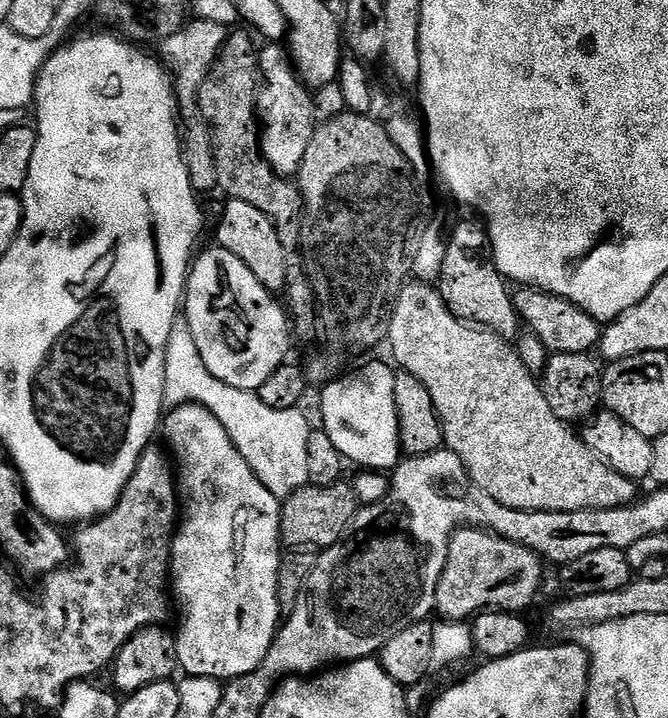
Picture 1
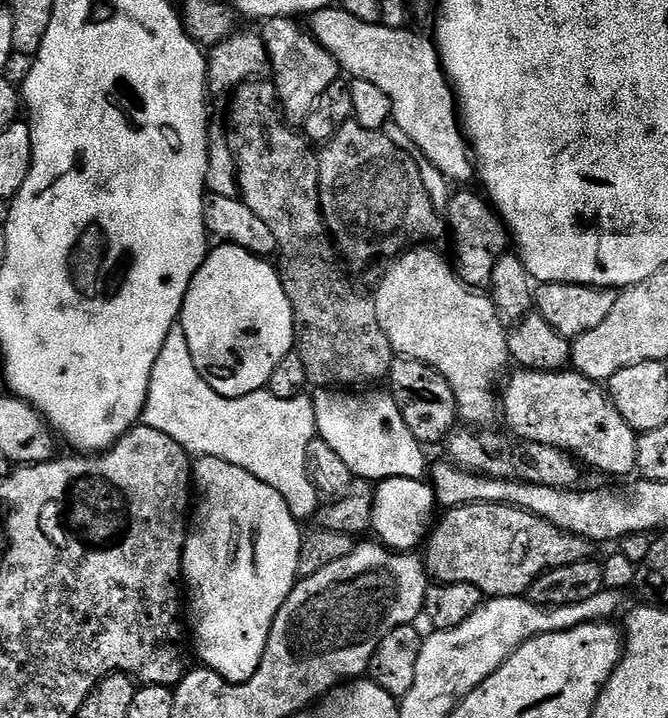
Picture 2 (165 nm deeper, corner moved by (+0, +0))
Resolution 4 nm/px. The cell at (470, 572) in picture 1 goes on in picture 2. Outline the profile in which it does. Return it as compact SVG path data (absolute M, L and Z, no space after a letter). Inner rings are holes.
M460 504L443 515L426 537L422 559L427 575L438 584L466 582L478 586L488 598L524 596L542 574L558 566L574 566L574 562L593 555L591 540L558 530L542 518L508 504Z

